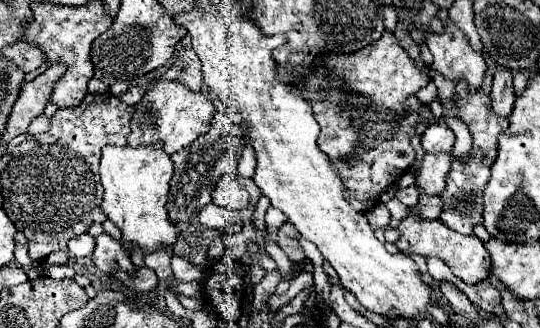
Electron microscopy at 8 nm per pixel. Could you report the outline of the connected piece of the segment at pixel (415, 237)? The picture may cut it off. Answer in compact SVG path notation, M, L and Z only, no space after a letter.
M411 213L407 219L403 219L397 227L401 231L401 237L397 239L397 247L401 253L419 253L423 257L439 257L443 259L455 277L463 279L465 283L473 285L489 277L489 253L485 251L485 245L479 237L461 235L449 227L443 227L439 219L423 219L419 213Z

